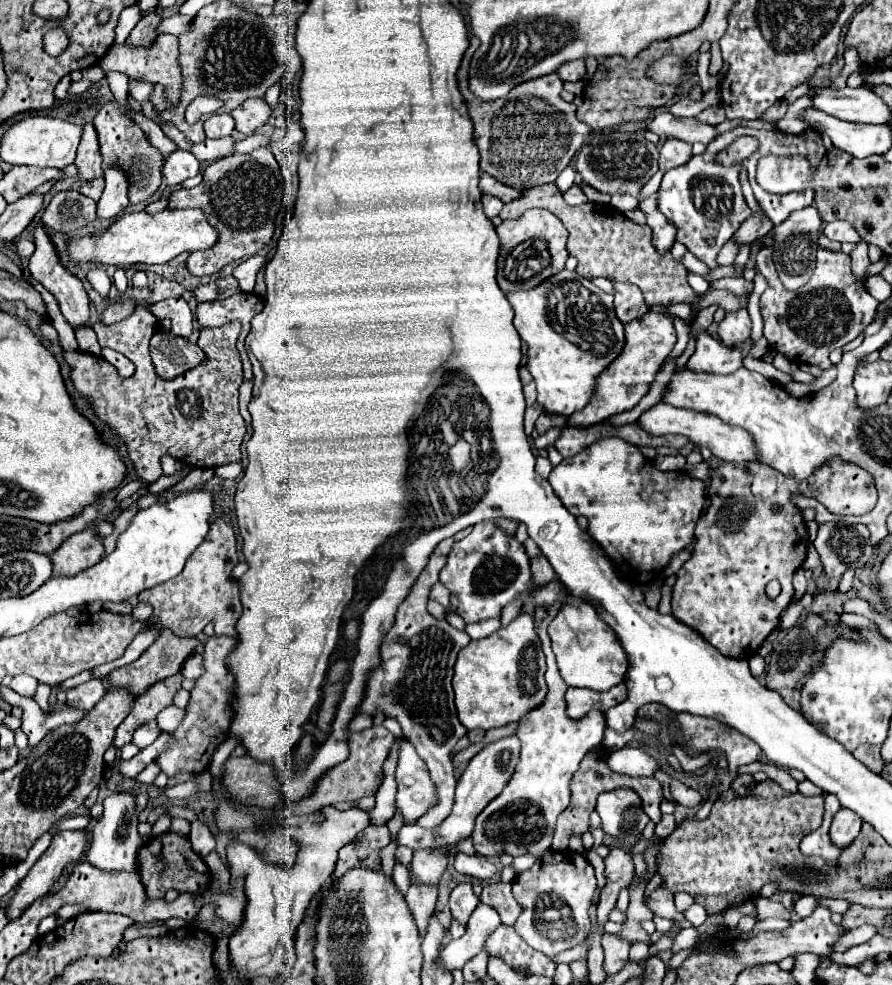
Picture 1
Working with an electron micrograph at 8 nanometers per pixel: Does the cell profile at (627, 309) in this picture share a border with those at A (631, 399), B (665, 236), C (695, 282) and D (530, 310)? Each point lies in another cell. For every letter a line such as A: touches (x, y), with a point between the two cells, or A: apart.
A: touches (637, 318)
B: apart
C: apart
D: touches (615, 312)

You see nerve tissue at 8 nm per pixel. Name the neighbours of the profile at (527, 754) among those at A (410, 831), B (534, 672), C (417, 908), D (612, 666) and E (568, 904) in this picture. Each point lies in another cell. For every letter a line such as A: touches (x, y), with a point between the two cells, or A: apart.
A: touches (504, 785)
B: touches (545, 666)
C: apart
D: touches (553, 652)
E: touches (546, 857)

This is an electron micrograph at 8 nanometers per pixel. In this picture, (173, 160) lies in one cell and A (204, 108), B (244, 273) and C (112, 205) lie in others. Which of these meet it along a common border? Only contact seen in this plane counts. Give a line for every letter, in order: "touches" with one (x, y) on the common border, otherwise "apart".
A: apart
B: apart
C: apart

